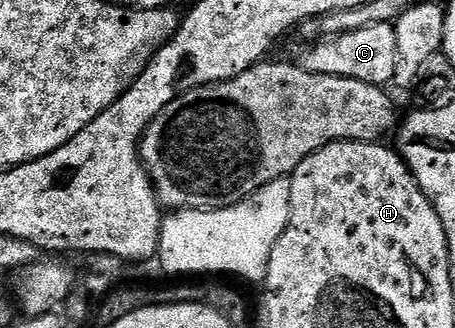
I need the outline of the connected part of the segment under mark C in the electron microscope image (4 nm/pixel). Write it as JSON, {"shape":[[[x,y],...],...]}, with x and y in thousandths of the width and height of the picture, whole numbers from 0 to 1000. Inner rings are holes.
{"shape":[[[866,76],[791,82],[791,95],[765,95],[745,113],[701,122],[659,177],[666,210],[703,229],[747,229],[756,241],[791,241],[842,265],[855,262],[870,229],[875,143]]]}

